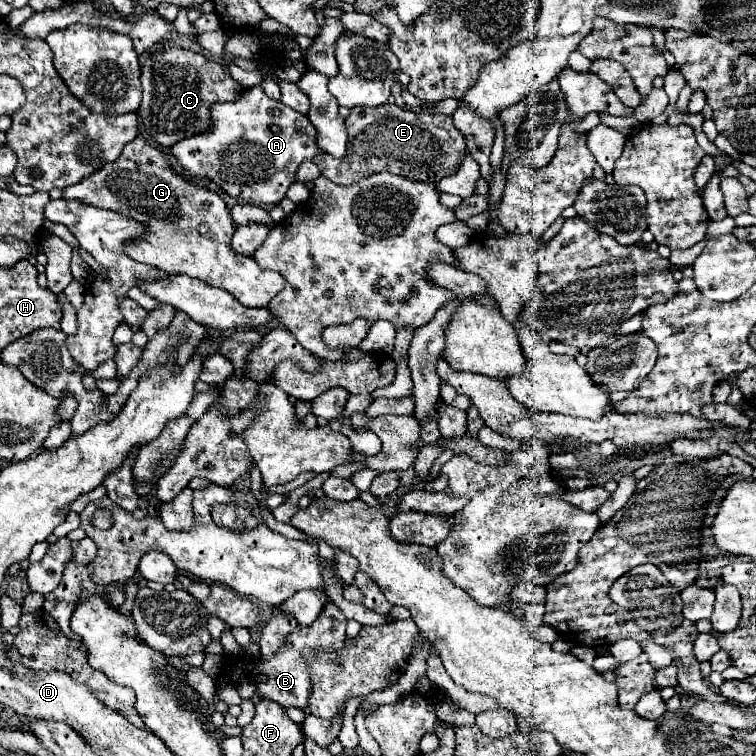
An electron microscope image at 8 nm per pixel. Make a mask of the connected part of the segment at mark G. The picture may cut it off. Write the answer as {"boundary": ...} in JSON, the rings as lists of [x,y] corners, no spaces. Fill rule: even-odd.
{"boundary":[[[142,134],[124,146],[118,160],[104,164],[92,176],[80,180],[80,184],[64,188],[62,198],[136,218],[136,222],[146,226],[146,232],[142,238],[124,246],[128,256],[168,274],[188,274],[208,286],[222,288],[242,306],[262,308],[284,288],[284,278],[278,272],[262,270],[252,256],[232,252],[230,238],[234,234],[234,220],[220,194],[198,180],[188,182],[176,174],[166,154]]]}

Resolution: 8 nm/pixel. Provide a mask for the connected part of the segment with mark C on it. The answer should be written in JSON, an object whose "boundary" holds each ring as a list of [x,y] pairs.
{"boundary":[[[166,46],[146,58],[146,64],[142,66],[142,92],[142,104],[138,108],[138,116],[142,118],[140,132],[150,142],[172,146],[188,136],[206,132],[208,124],[212,124],[210,106],[236,100],[242,86],[222,64],[178,46]]]}

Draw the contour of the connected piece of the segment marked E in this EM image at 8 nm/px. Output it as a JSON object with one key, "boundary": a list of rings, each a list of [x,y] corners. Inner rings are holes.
{"boundary":[[[384,104],[378,108],[352,108],[350,116],[346,118],[346,130],[348,148],[344,158],[320,154],[314,160],[328,180],[344,186],[382,170],[410,180],[438,182],[442,176],[454,174],[460,168],[466,152],[464,136],[460,136],[460,130],[456,130],[450,116],[402,110],[396,104]]]}

